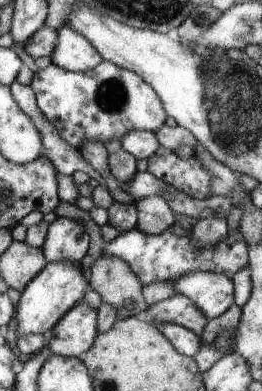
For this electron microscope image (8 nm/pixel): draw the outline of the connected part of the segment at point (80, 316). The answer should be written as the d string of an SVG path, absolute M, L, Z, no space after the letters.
M80 302L47 333L52 356L81 358L98 338L96 311Z

